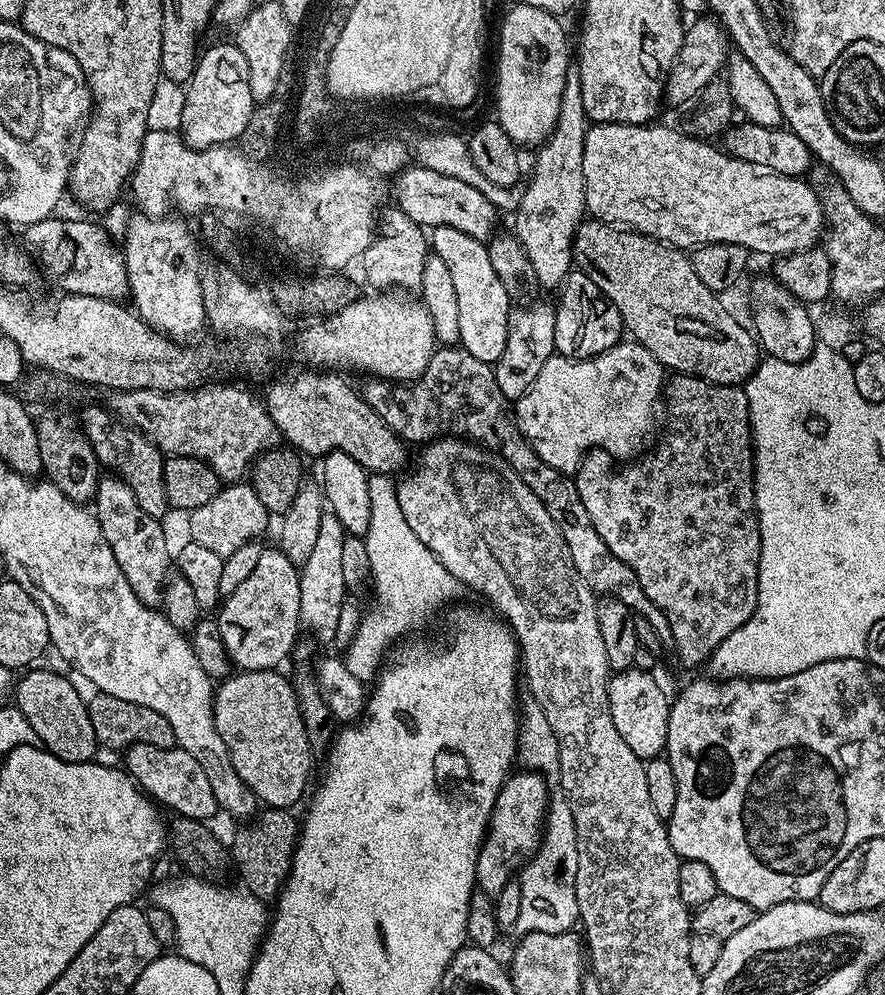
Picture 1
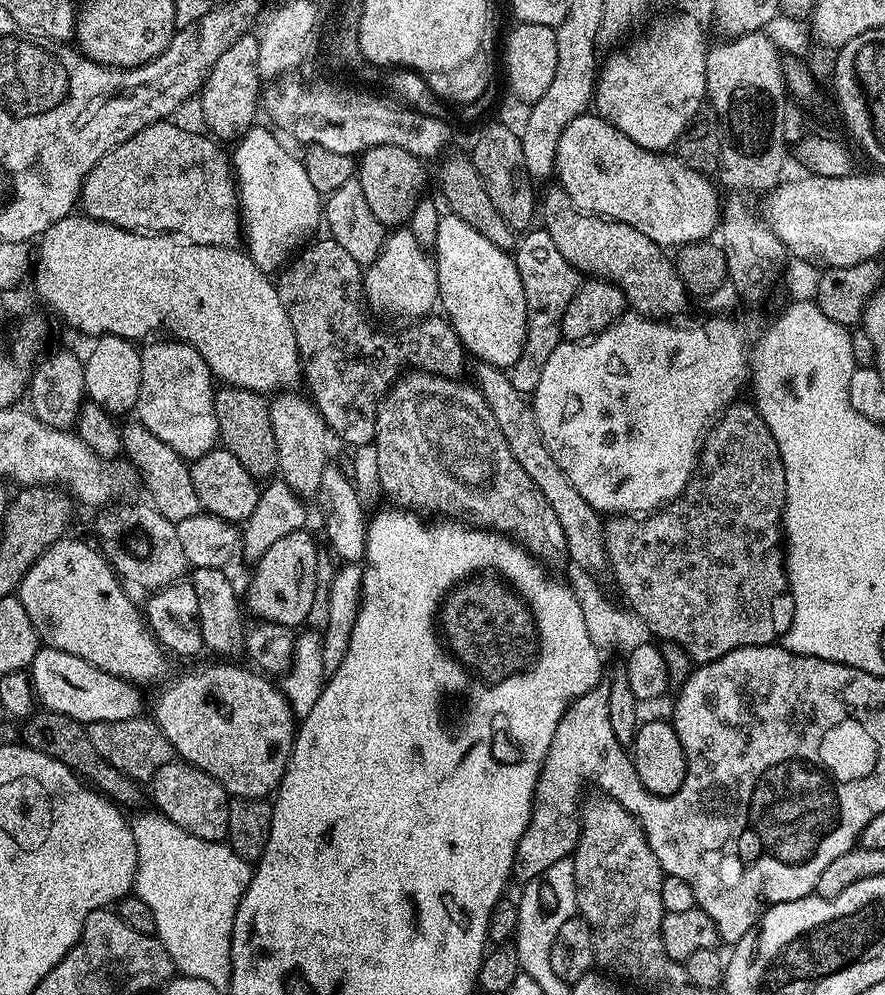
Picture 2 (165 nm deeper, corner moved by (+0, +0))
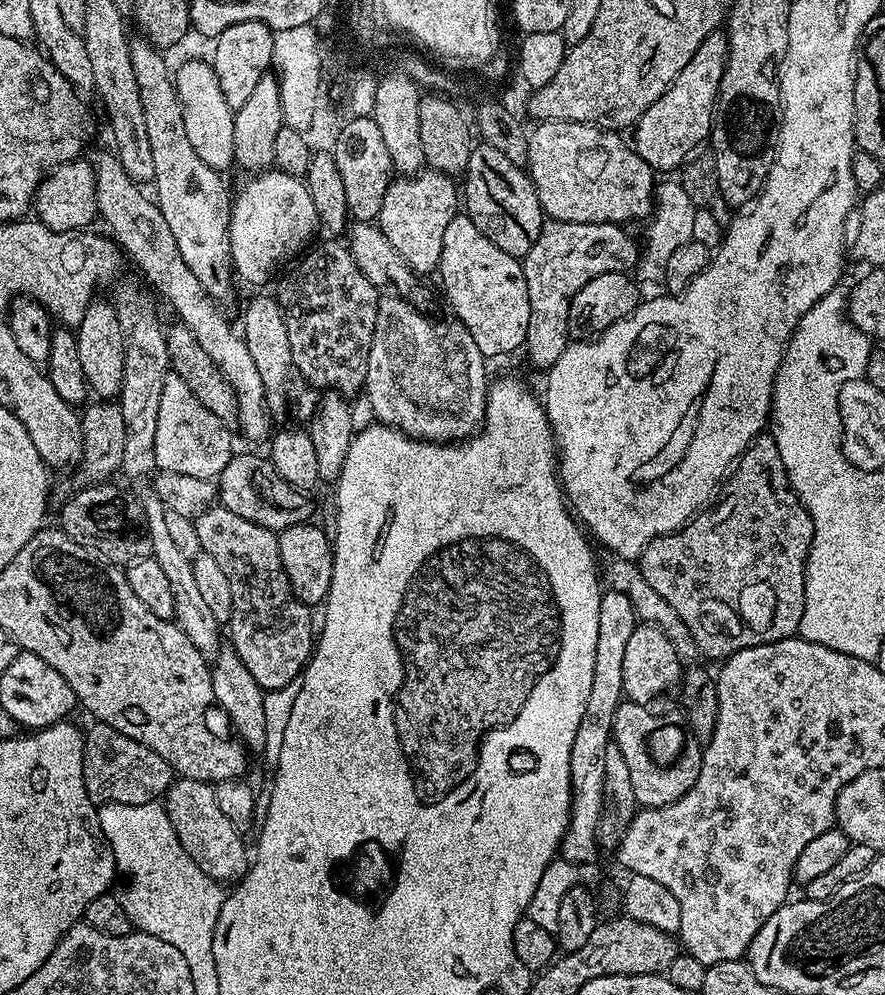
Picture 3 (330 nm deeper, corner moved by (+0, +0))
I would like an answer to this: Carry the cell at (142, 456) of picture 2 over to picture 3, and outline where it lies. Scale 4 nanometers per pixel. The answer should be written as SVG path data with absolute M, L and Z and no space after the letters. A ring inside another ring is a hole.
M213 506L198 517L194 523L198 530L198 542L201 549L222 569L222 574L230 582L230 602L232 616L226 625L226 636L230 639L230 647L242 658L246 670L250 670L254 682L264 689L265 693L286 687L293 683L308 667L312 659L314 647L314 628L312 632L312 612L309 605L300 603L292 592L292 584L286 578L286 570L282 566L280 553L280 537L275 532L266 530L266 526L254 526L254 522L246 522L246 518L226 510L222 506Z

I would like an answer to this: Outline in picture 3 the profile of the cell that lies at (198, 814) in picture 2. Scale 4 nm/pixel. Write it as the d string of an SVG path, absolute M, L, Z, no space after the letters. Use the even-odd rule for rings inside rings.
M176 778L164 793L162 803L170 818L170 826L174 826L174 834L178 834L178 842L182 842L186 854L194 858L198 870L221 882L239 881L248 870L250 852L244 849L245 837L222 814L215 787L206 780Z

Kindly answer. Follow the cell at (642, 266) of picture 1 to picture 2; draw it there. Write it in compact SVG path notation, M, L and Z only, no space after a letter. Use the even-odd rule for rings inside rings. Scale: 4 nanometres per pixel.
M553 186L545 196L541 195L538 200L538 220L541 220L543 231L550 234L550 242L558 246L558 254L570 262L577 272L588 278L608 280L622 290L622 294L628 299L628 308L633 313L650 316L653 320L668 320L676 318L680 311L690 303L690 297L682 286L682 280L676 273L676 265L671 259L668 260L665 249L654 243L640 230L634 230L634 226L620 224L617 220L605 220L602 216L594 216L587 212L580 212L572 206L570 198L564 193L563 188Z

